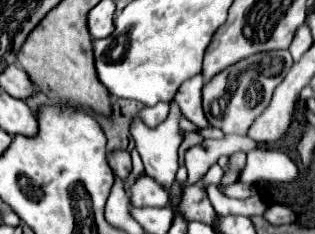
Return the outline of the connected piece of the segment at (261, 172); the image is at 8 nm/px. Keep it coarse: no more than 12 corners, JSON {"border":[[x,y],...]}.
{"border":[[252,149],[240,181],[292,183],[296,163],[278,149]]}

